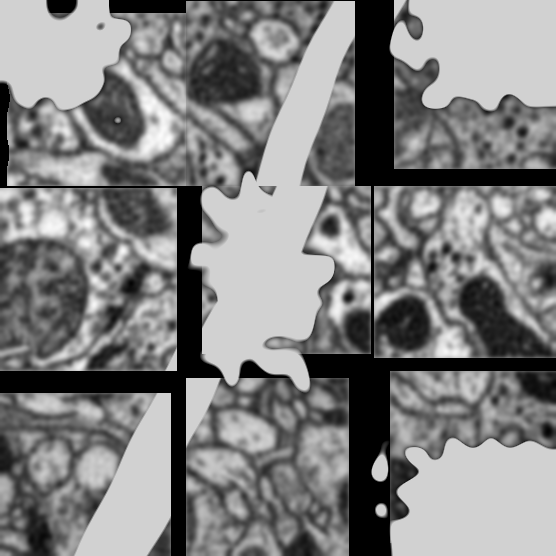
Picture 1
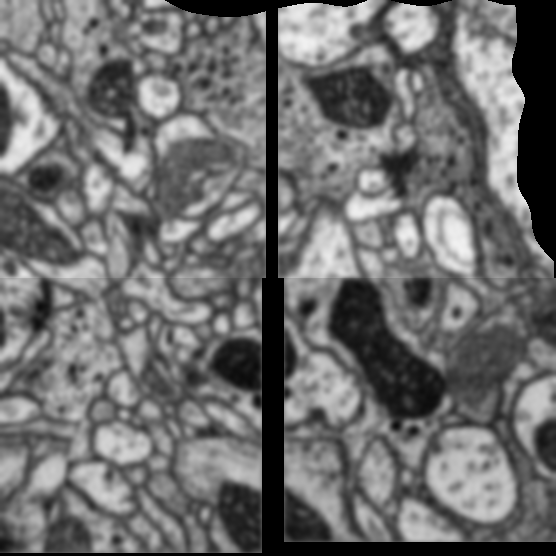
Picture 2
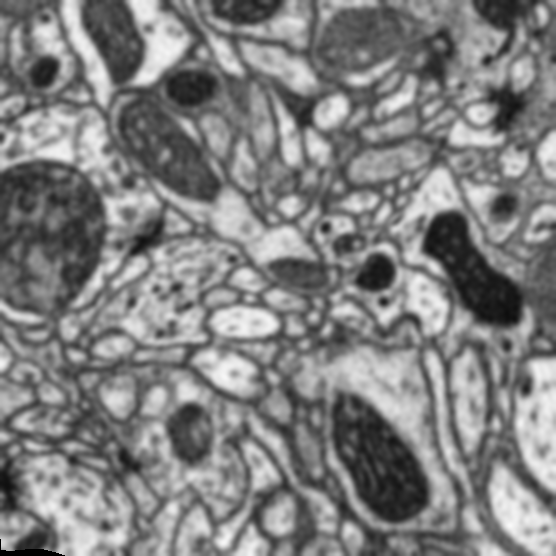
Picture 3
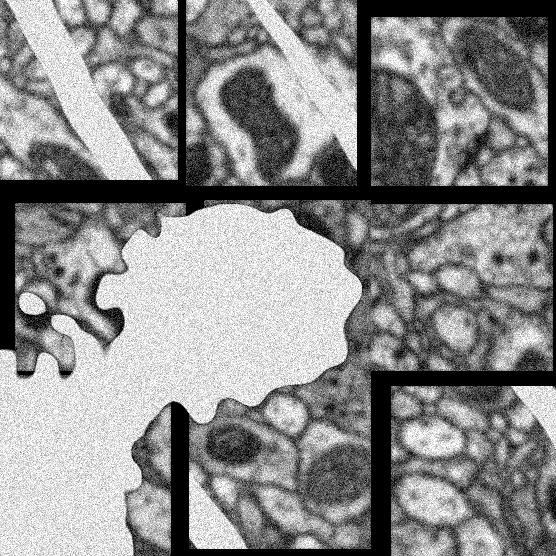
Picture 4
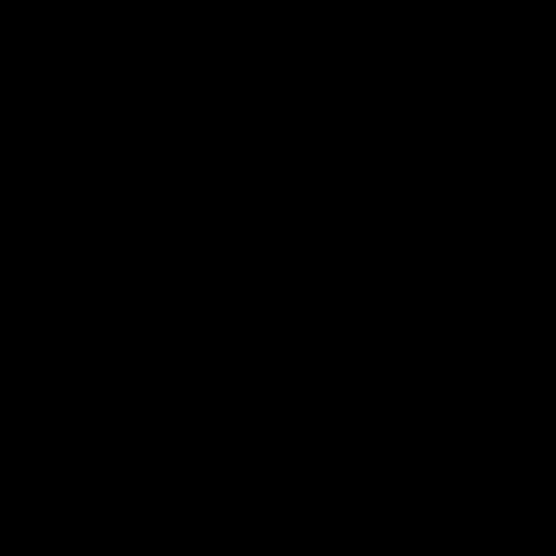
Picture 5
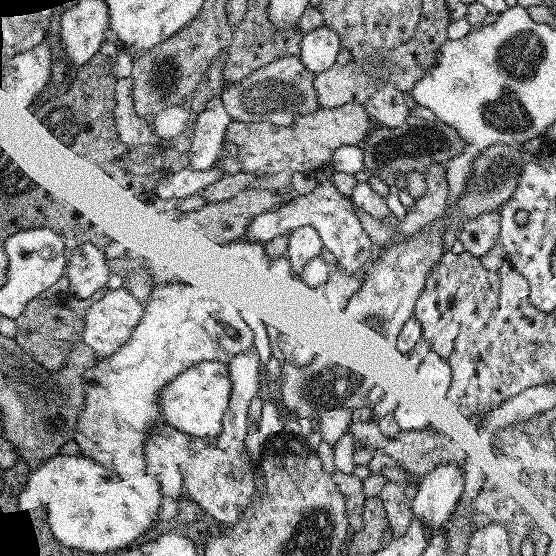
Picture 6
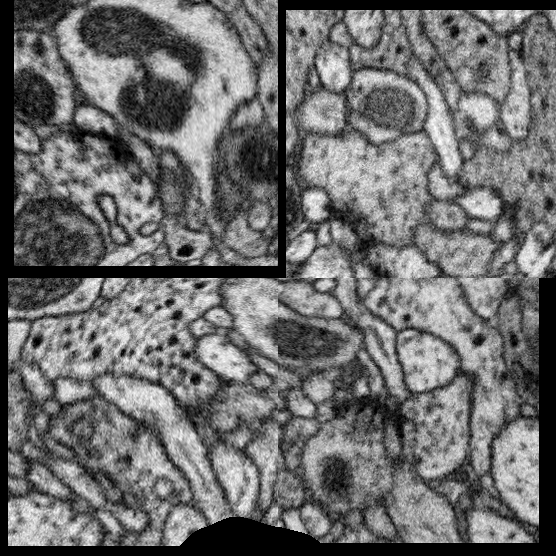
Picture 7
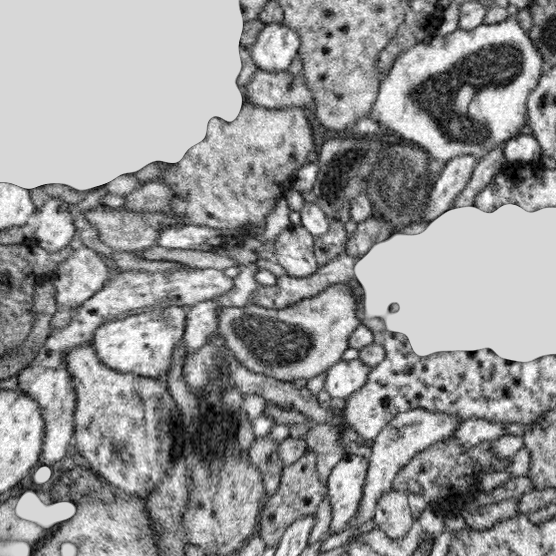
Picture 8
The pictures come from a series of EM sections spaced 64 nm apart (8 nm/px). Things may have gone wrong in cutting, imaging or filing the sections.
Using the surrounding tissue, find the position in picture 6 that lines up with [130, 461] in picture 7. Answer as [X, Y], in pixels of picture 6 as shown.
[533, 468]

